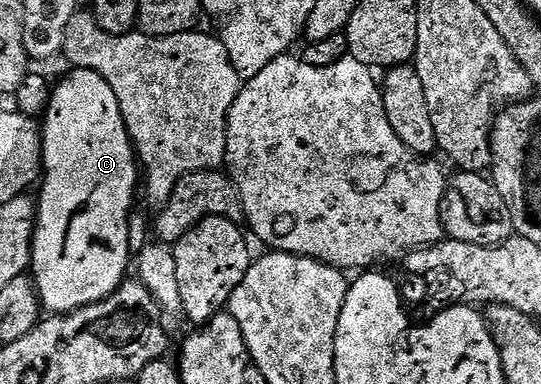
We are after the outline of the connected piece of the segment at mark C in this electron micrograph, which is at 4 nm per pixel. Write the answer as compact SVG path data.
M74 68L59 84L53 85L40 135L42 189L36 195L36 223L28 272L41 307L50 314L65 314L103 300L127 279L126 267L132 264L130 207L134 204L134 187L140 184L140 168L112 86L87 68Z

